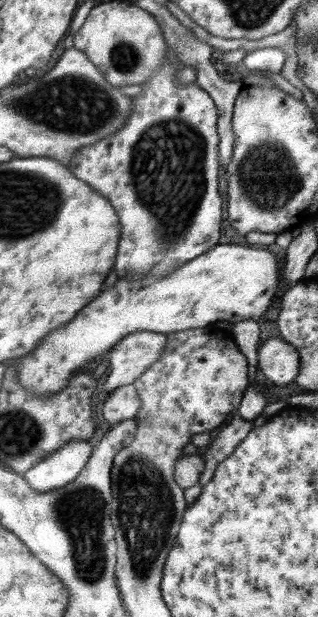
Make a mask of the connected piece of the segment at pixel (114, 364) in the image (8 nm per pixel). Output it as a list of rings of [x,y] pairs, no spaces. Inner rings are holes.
[[[142,331],[122,337],[104,360],[110,366],[110,374],[103,386],[104,397],[122,385],[133,384],[145,369],[158,361],[165,347],[165,334]]]

